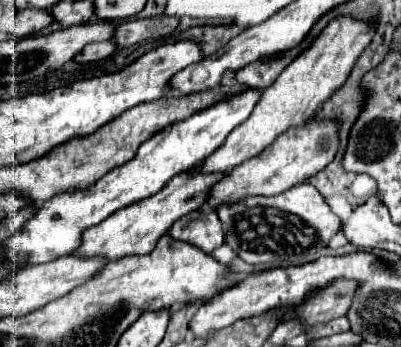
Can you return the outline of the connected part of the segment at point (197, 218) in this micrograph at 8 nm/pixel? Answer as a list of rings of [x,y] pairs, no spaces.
[[[194,210],[182,216],[172,224],[170,236],[192,244],[206,254],[224,244],[224,230],[214,210]]]

